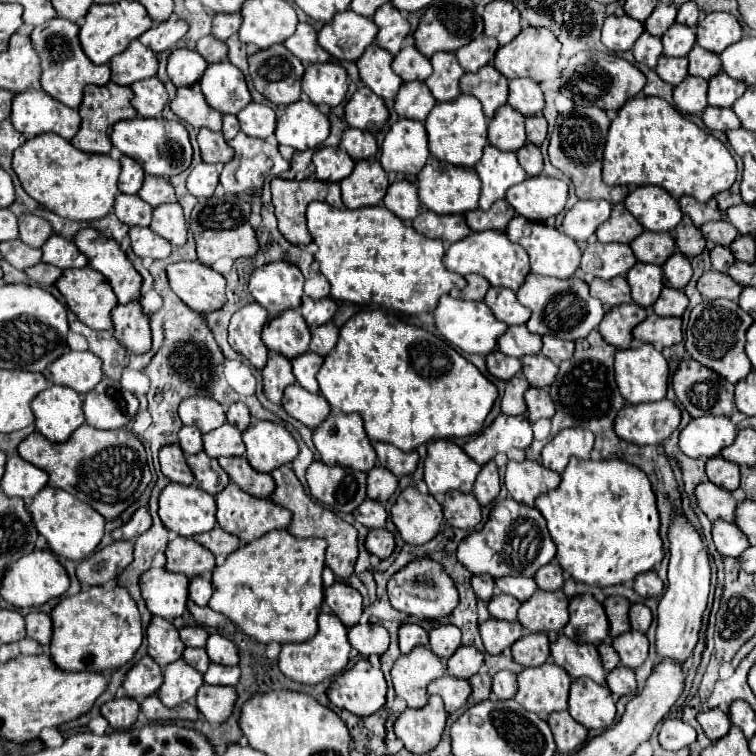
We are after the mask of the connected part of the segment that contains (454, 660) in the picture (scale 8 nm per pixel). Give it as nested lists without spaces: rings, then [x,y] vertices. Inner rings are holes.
[[[460,646],[454,656],[448,660],[448,674],[454,678],[464,678],[468,680],[474,676],[484,662],[482,652],[474,650],[474,646]]]

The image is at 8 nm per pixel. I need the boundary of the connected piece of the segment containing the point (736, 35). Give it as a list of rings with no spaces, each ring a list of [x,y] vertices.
[[[710,12],[706,18],[698,22],[696,28],[696,44],[720,54],[726,46],[738,42],[742,38],[740,22],[726,12]]]

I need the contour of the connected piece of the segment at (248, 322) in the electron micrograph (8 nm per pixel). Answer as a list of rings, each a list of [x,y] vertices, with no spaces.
[[[252,302],[240,308],[232,316],[230,328],[228,328],[228,342],[232,350],[248,358],[258,370],[264,368],[268,358],[268,348],[260,338],[260,332],[266,322],[268,322],[266,308],[260,306],[258,302]]]

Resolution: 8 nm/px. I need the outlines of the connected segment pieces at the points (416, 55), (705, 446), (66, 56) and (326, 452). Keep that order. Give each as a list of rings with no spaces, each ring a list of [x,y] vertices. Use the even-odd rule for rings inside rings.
[[[412,44],[404,46],[398,56],[392,62],[394,72],[404,80],[404,82],[412,82],[412,80],[420,80],[424,82],[430,74],[432,74],[432,64],[426,56],[422,56]]]
[[[702,416],[680,432],[680,450],[688,458],[714,458],[736,438],[736,426],[728,416]]]
[[[52,18],[50,22],[36,26],[30,34],[36,52],[42,60],[42,88],[56,100],[60,100],[62,104],[70,106],[70,108],[78,108],[82,102],[82,92],[84,86],[88,84],[96,84],[96,86],[104,86],[110,82],[110,66],[102,64],[96,66],[94,62],[88,60],[88,56],[82,52],[80,40],[78,40],[78,26],[70,20],[64,18]]]
[[[332,412],[330,418],[326,418],[314,432],[312,432],[312,442],[326,466],[344,466],[344,468],[354,468],[360,472],[368,472],[376,464],[376,454],[374,448],[366,436],[364,422],[360,414],[342,414],[342,412]]]

